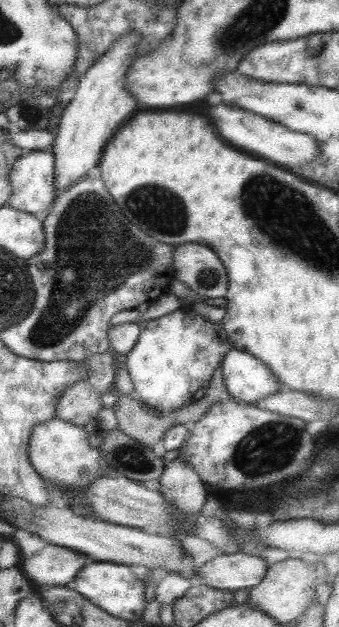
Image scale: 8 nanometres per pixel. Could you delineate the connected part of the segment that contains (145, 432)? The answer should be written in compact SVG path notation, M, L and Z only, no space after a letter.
M217 367L212 374L208 385L205 387L204 393L190 405L184 406L181 409L169 412L168 414L154 414L148 411L146 407L138 400L129 395L116 394L116 401L113 405L112 413L116 418L116 428L121 433L124 433L129 439L151 448L154 444L162 439L166 431L176 425L182 425L187 431L192 428L194 422L200 420L206 409L218 402L218 397L226 397L226 388L224 387L220 368Z

